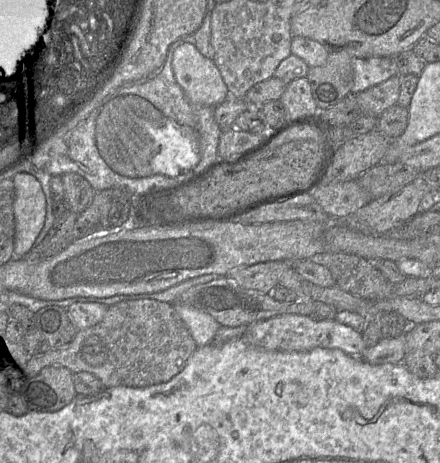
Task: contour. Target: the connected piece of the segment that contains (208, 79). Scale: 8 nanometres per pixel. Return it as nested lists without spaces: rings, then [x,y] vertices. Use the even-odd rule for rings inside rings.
[[[179,44],[172,62],[175,79],[192,104],[215,108],[230,97],[214,60],[204,57],[194,45]]]

